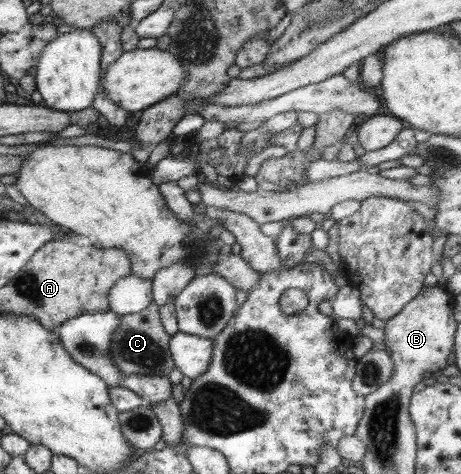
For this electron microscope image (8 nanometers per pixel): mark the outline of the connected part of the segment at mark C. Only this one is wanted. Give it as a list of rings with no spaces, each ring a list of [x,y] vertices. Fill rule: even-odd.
[[[151,303],[139,313],[121,316],[121,327],[113,332],[111,357],[124,375],[168,376],[176,367],[171,354],[170,335],[163,329],[158,308],[157,303]]]

